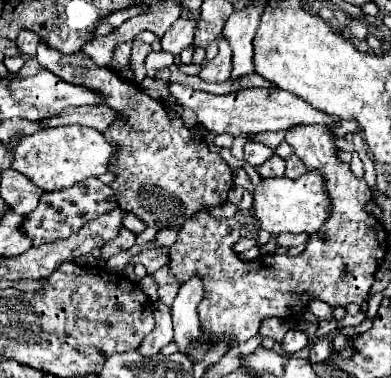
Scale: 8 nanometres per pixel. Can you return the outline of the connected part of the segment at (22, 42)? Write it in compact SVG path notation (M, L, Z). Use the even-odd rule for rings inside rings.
M22 29L20 35L18 35L18 39L16 39L16 45L20 45L20 53L22 53L22 55L32 55L32 57L36 57L38 41L40 41L40 39L38 39L36 33L32 33L32 31L28 31L28 29Z

